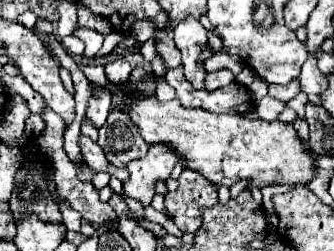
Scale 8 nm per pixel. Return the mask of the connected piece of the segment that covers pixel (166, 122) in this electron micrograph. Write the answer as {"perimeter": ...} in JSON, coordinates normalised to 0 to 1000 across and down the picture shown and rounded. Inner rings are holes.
{"perimeter":[[[377,367],[335,382],[335,430],[347,422],[383,438],[395,486],[413,502],[443,574],[509,574],[539,629],[563,637],[569,677],[605,693],[641,733],[695,741],[701,725],[743,717],[737,757],[754,757],[808,733],[922,733],[946,701],[940,622],[874,494],[641,454],[605,430],[551,430],[527,390],[509,406],[431,390],[401,414],[377,414]]]}

